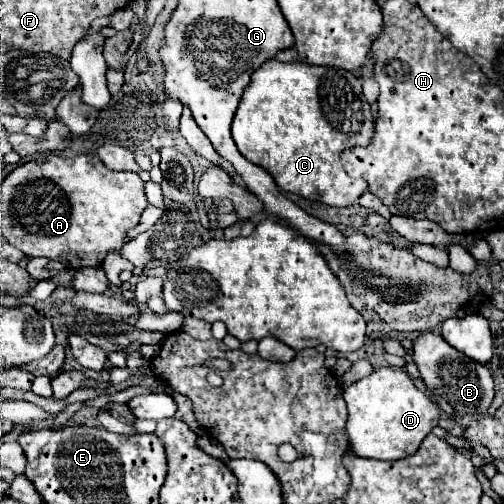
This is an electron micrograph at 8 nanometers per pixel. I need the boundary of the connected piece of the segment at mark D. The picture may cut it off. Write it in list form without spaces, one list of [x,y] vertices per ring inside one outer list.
[[[380,367],[344,389],[348,419],[344,427],[352,453],[378,461],[400,461],[414,455],[424,437],[438,425],[438,405],[410,379],[404,369]]]

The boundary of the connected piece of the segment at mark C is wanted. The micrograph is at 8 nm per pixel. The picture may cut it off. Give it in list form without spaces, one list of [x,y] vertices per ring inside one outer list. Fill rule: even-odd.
[[[276,59],[266,61],[252,73],[252,81],[244,89],[242,101],[232,121],[232,137],[238,151],[248,161],[264,167],[274,177],[280,189],[334,207],[348,207],[356,203],[356,199],[368,189],[366,181],[348,177],[338,155],[344,149],[368,145],[372,133],[372,111],[370,105],[364,101],[362,83],[356,73],[304,63],[280,63]]]

